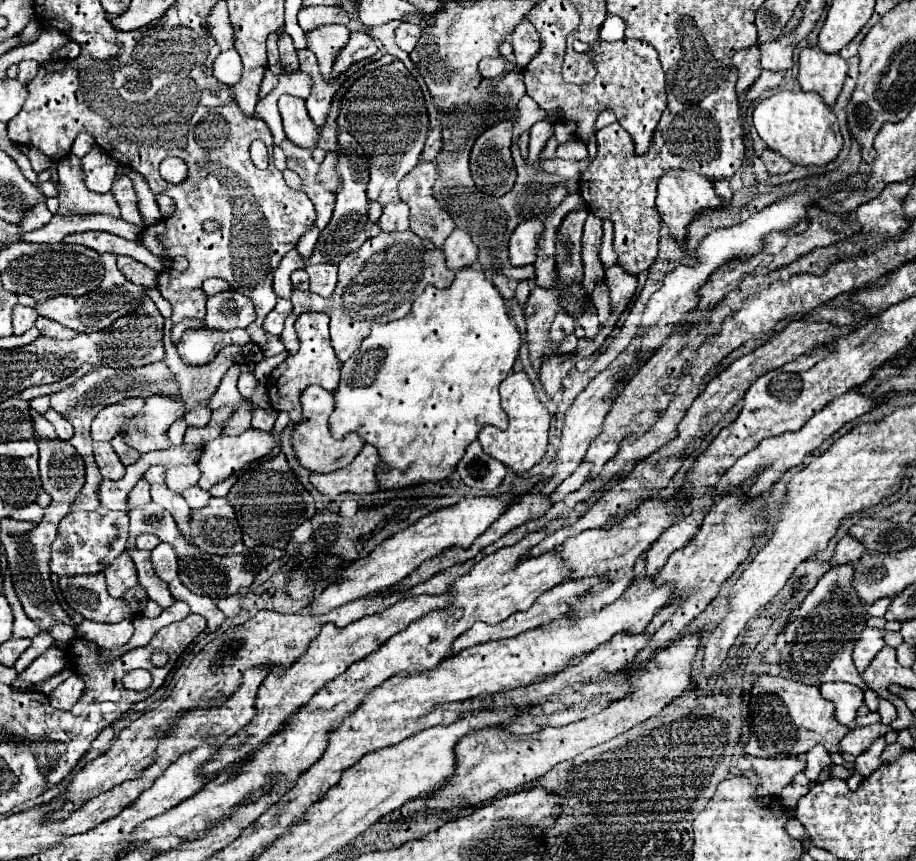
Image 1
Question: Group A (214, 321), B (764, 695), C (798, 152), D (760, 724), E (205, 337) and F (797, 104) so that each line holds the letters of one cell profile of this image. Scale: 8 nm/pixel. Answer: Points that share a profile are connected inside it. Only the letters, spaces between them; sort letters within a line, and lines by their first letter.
A
B D
C F
E

